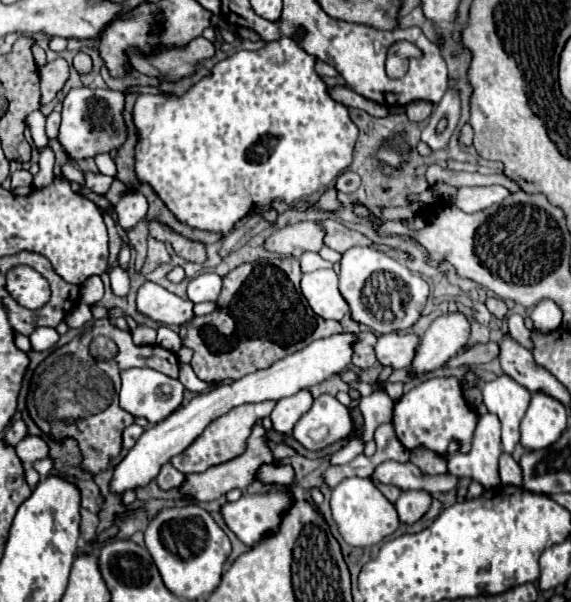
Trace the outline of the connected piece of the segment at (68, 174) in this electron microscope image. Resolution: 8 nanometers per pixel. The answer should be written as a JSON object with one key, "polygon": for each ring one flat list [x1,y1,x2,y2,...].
{"polygon":[[67,162,61,167,61,174,70,180,70,182,76,182,82,185,82,187,86,187,83,172,72,163]]}

